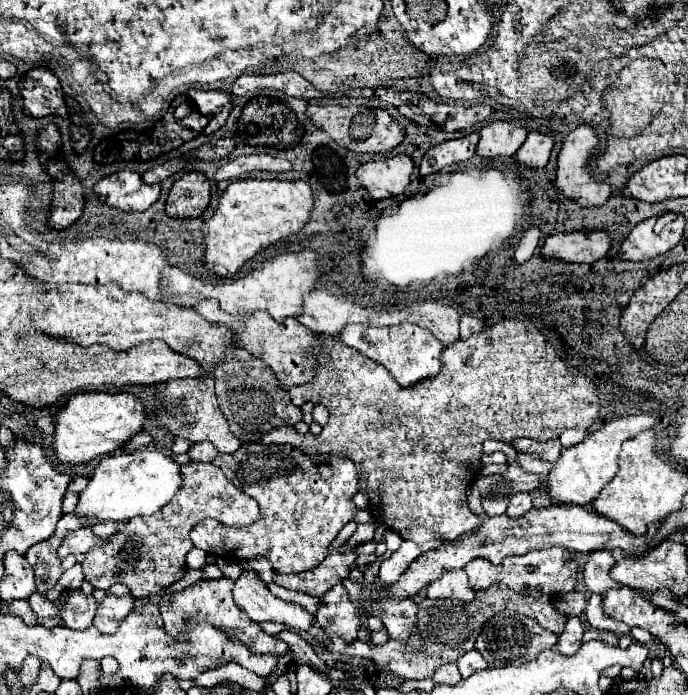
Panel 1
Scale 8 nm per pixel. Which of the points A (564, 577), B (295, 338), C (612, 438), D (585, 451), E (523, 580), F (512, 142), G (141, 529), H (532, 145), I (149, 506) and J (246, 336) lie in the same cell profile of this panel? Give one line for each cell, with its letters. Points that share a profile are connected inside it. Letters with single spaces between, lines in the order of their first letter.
A E
B J
C D
F
G
H
I

